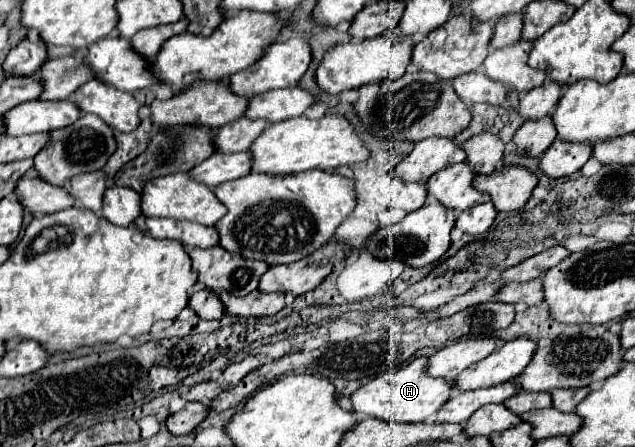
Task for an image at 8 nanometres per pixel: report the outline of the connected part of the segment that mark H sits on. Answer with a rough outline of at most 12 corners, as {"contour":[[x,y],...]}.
{"contour":[[428,356],[352,394],[352,410],[424,422],[456,394]]}

